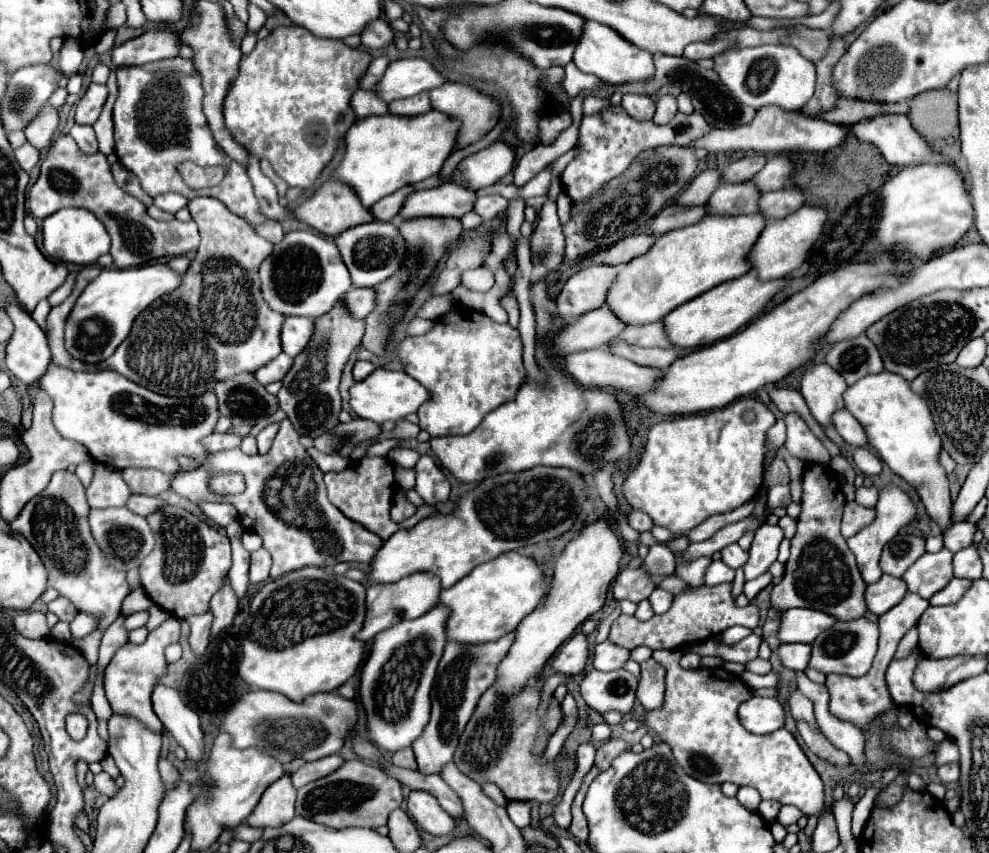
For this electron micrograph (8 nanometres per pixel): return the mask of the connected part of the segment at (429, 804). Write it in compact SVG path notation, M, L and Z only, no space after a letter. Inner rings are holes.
M410 791L408 795L408 815L414 819L418 829L442 837L456 831L456 821L436 803L434 795L426 791Z

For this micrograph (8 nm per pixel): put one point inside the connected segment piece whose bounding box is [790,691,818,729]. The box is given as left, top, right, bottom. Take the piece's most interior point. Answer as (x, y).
(801, 709)

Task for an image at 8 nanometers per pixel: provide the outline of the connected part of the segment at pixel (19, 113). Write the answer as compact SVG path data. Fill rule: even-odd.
M28 65L18 69L2 99L2 123L8 131L24 129L40 111L40 107L56 91L62 73L52 65Z

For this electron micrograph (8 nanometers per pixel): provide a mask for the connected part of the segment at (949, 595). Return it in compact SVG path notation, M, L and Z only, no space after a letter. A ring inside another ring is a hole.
M954 577L942 591L938 591L934 597L930 597L930 605L948 605L948 603L956 603L956 599L960 599L960 595L964 595L964 591L968 591L970 585L972 585L972 581Z

